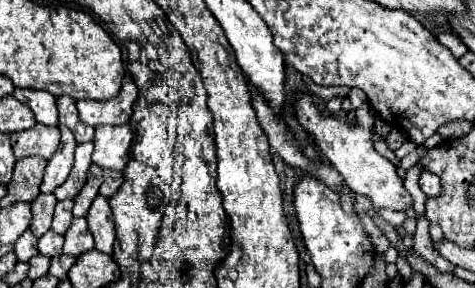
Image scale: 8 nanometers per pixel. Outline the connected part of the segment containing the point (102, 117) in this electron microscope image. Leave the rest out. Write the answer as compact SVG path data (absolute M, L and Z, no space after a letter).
M125 81L119 95L107 101L83 99L77 101L79 119L85 125L125 125L133 113L133 103L137 101L137 87L133 81Z

